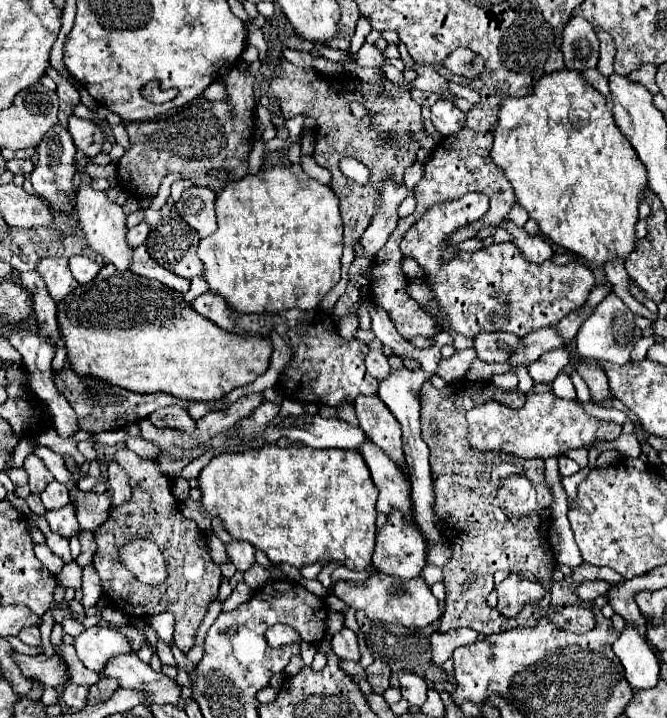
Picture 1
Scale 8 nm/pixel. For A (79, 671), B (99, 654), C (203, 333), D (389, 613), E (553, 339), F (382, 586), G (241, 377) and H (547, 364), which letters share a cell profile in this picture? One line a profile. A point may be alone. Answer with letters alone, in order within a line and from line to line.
A
B
C G
D F
E
H

